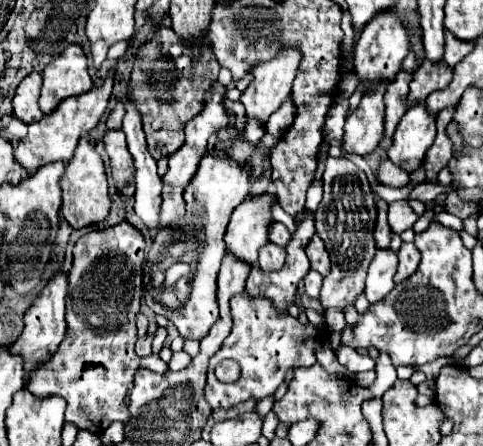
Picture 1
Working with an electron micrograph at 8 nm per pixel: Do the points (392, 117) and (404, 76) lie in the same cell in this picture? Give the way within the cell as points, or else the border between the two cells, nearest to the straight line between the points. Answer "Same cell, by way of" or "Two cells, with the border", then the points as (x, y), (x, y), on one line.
Same cell, by way of (393, 97)

